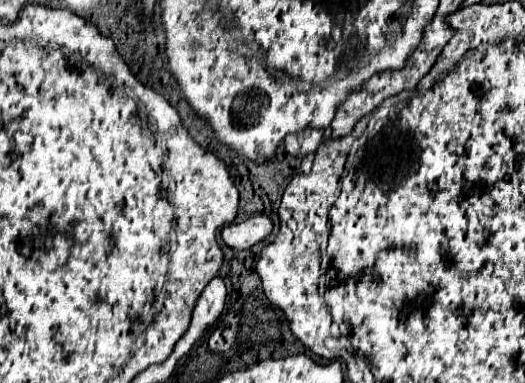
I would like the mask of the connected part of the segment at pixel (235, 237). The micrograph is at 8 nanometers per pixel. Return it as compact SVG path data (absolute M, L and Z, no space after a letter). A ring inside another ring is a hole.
M265 215L249 217L241 223L229 223L221 229L221 239L227 247L235 251L251 249L255 243L263 241L273 231L273 223Z

